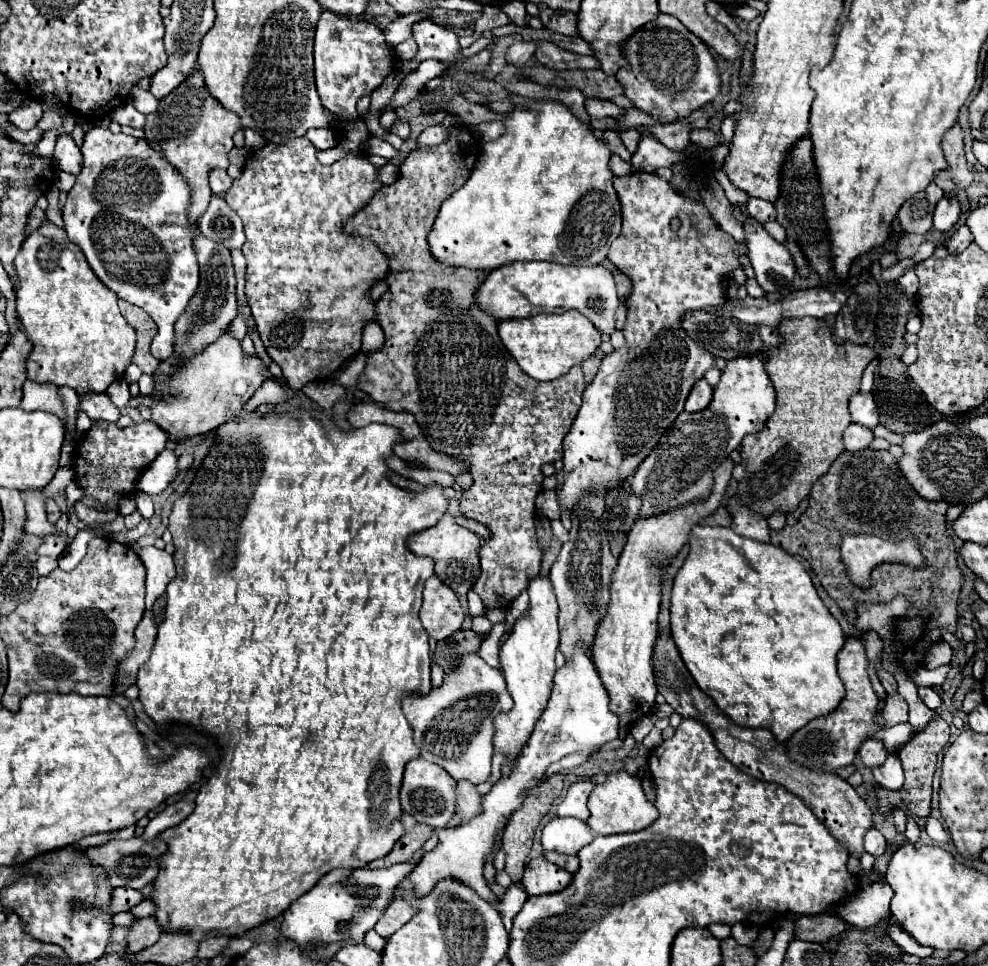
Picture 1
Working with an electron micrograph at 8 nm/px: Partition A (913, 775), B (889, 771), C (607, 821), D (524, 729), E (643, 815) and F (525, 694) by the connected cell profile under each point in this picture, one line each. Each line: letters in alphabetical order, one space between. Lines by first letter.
A
B
C E
D F

